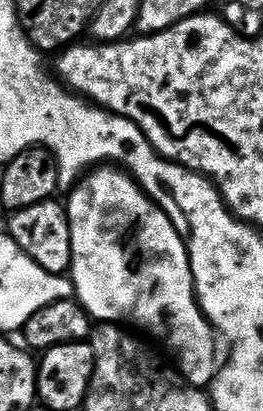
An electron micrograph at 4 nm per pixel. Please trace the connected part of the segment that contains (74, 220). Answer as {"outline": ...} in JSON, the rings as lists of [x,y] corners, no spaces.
{"outline":[[[101,165],[89,171],[67,196],[66,210],[72,238],[70,278],[80,306],[93,320],[104,325],[133,323],[136,327],[145,327],[176,358],[175,370],[183,375],[190,386],[211,388],[218,370],[218,336],[204,316],[200,300],[196,298],[196,282],[192,276],[185,236],[178,233],[167,213],[138,186],[127,171],[115,165]]]}

